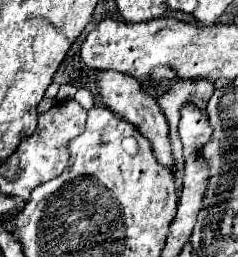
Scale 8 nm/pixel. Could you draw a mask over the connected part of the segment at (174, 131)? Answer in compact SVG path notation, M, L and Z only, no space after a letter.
M178 80L174 82L162 96L158 96L158 104L162 114L166 116L168 128L170 128L170 144L172 144L172 158L176 164L174 182L180 190L182 186L182 174L184 174L184 156L182 156L182 142L178 136L178 122L180 122L180 110L184 104L192 102L202 110L204 116L208 116L206 102L210 100L214 92L214 84L208 80Z

